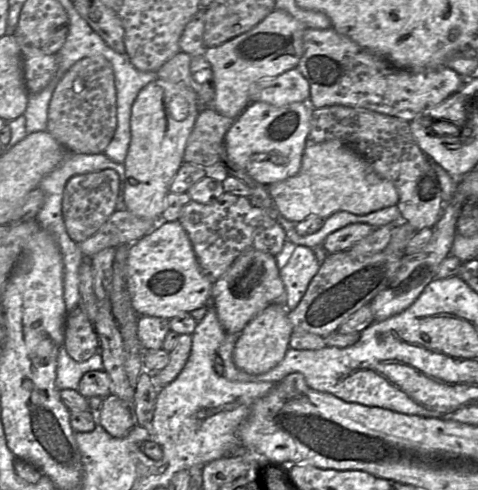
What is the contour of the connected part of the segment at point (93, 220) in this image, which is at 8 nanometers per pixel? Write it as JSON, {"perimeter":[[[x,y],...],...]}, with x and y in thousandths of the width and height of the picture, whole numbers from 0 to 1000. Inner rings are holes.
{"perimeter":[[[238,347],[153,359],[138,376],[130,406],[130,443],[144,484],[159,496],[178,492],[238,435],[249,394],[249,361]]]}

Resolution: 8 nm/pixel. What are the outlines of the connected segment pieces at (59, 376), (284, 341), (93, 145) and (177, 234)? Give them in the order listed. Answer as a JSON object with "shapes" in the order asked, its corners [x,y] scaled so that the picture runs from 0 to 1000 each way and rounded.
{"shapes":[[[[136,708],[123,712],[117,753],[117,790],[123,796],[161,794],[169,769],[184,757],[218,755],[209,718],[199,720],[176,739],[157,737]]],[[[565,620],[513,665],[487,714],[494,749],[519,763],[538,765],[567,755],[588,739],[605,710],[605,694],[613,678],[603,637],[596,622]]],[[[213,112],[163,122],[128,157],[105,204],[98,263],[142,308],[215,312],[245,259],[243,180],[230,127]]],[[[322,449],[331,449],[335,461],[270,502],[264,531],[264,590],[274,622],[291,645],[358,651],[429,624],[441,606],[446,578],[421,551],[400,492],[379,455],[372,449]]]]}

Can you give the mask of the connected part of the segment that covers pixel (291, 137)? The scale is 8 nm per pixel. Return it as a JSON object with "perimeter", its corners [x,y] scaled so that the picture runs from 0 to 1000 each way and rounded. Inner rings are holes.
{"perimeter":[[[525,208],[469,278],[469,302],[479,327],[556,380],[619,357],[644,284],[653,227],[644,208],[613,208],[592,218]]]}

